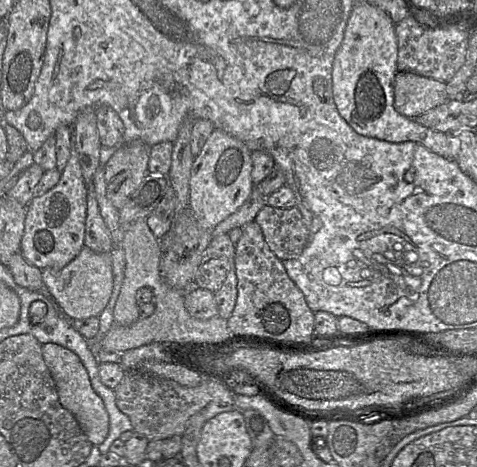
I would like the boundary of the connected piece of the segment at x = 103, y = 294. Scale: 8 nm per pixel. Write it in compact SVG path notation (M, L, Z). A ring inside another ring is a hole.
M84 246L80 253L62 269L43 269L42 281L52 300L68 319L99 317L106 307L113 289L110 252L96 253Z

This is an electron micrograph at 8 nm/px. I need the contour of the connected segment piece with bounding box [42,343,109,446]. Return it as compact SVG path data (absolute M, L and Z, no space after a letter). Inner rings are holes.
M55 343L42 346L43 358L53 377L60 403L70 411L94 446L99 446L109 432L109 415L101 397L91 386L88 372L73 351Z

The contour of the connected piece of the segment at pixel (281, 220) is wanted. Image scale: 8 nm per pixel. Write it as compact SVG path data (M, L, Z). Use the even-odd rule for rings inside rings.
M265 205L254 221L260 226L270 250L282 261L298 257L309 239L309 229L298 207L278 208Z

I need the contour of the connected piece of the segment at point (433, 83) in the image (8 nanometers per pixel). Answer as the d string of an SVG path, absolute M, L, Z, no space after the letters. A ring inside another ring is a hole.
M398 71L394 79L394 108L416 118L448 99L446 82L412 71Z

